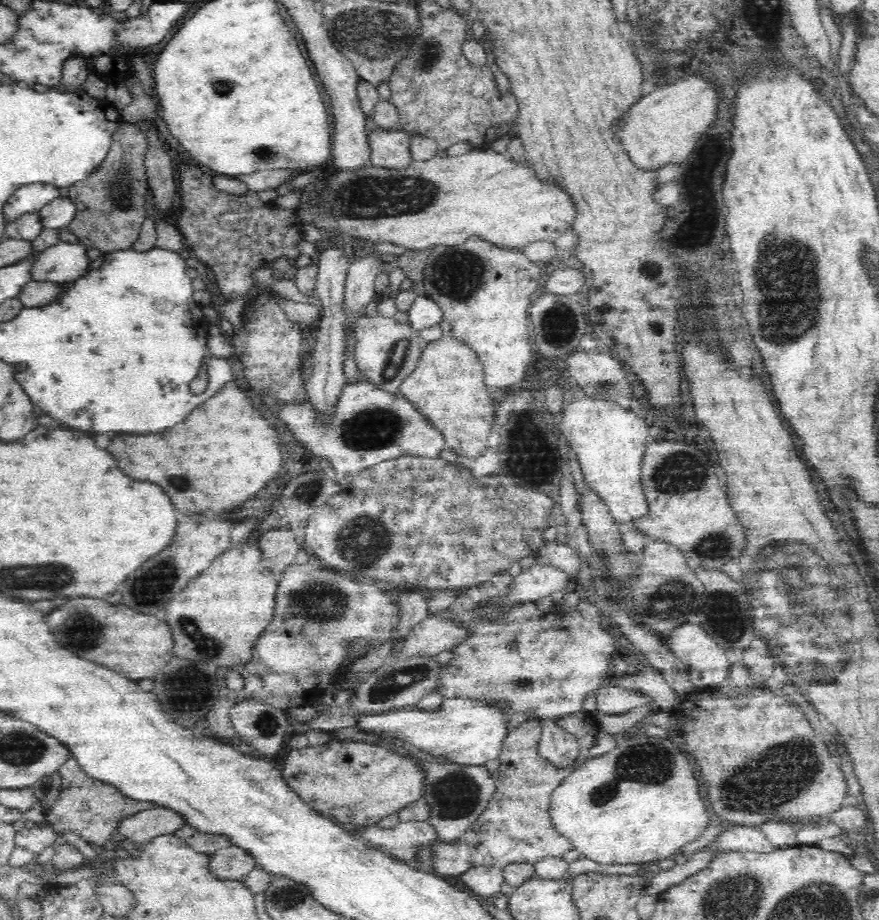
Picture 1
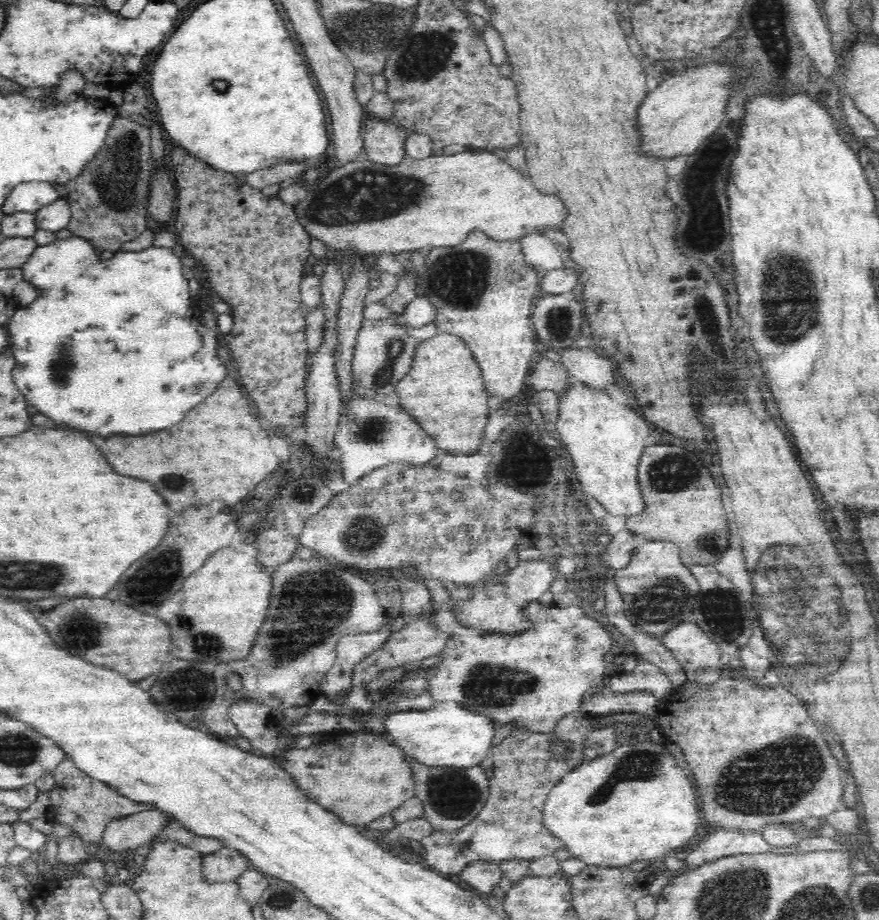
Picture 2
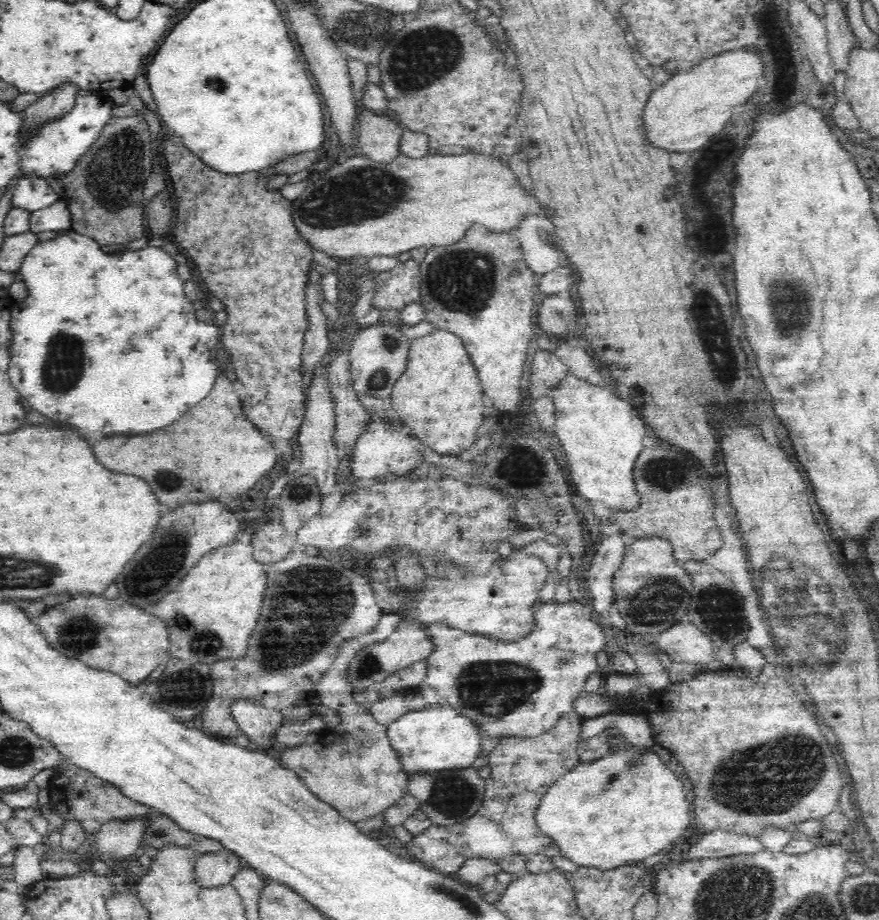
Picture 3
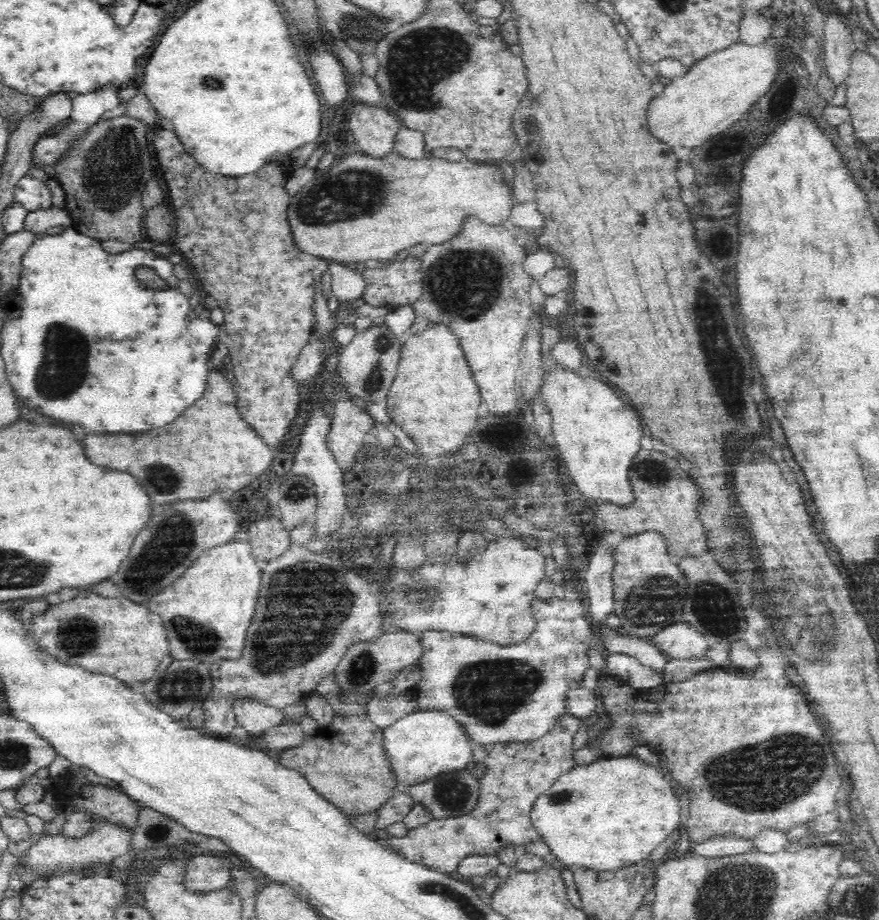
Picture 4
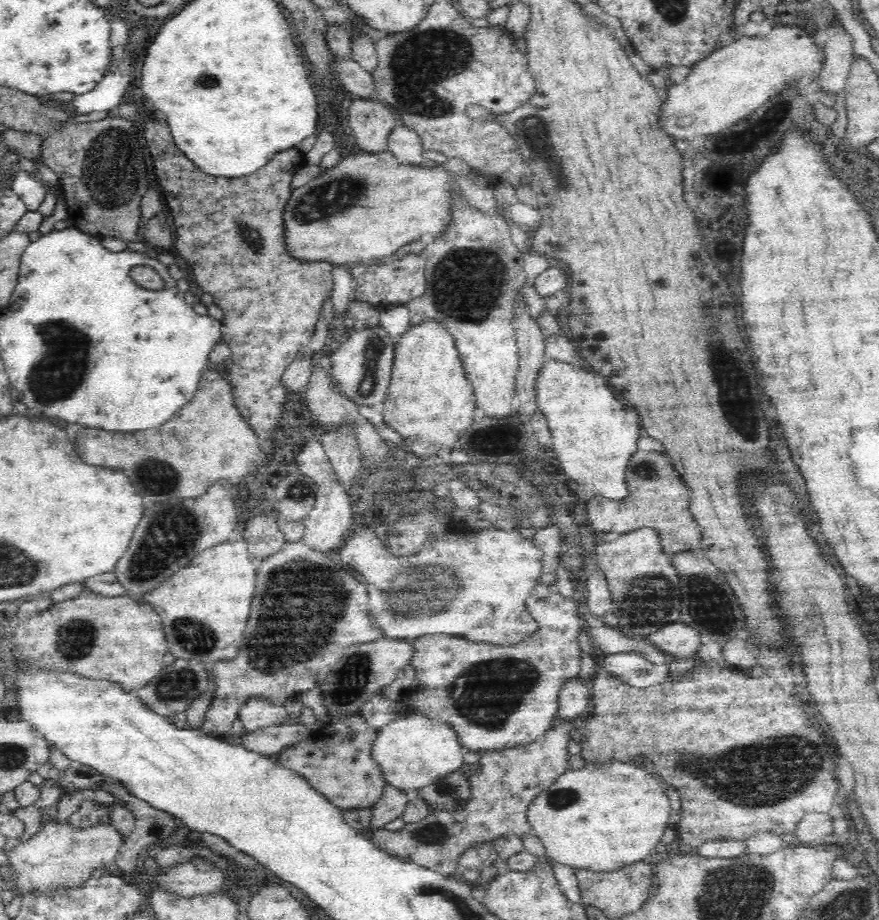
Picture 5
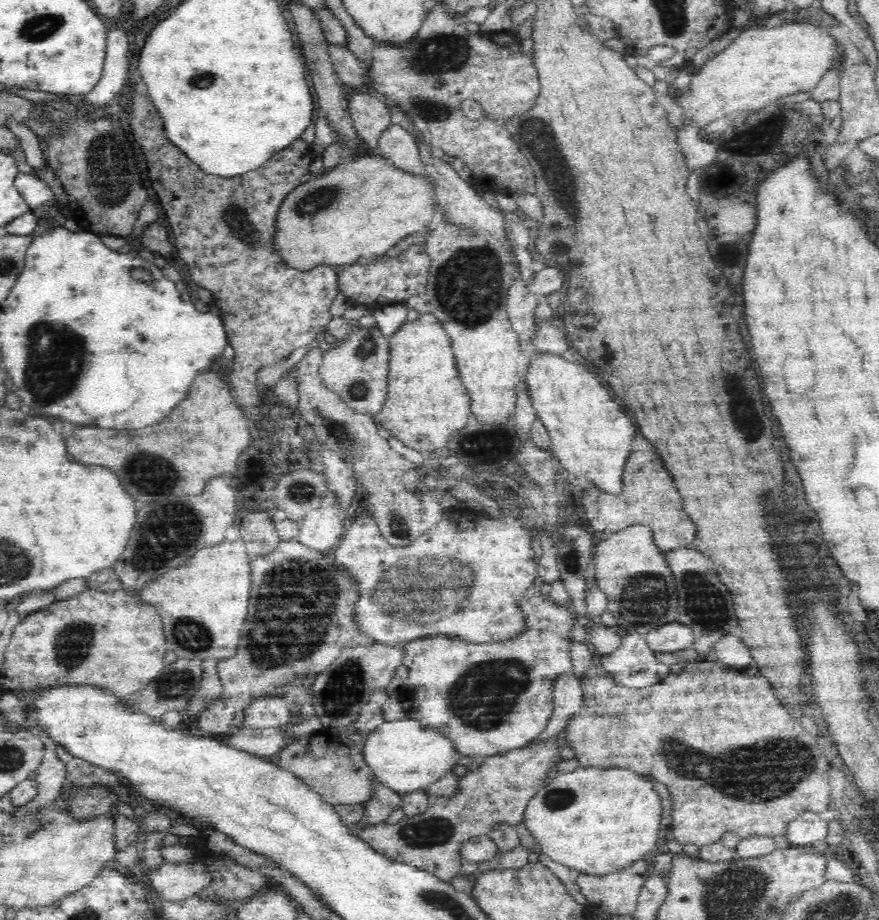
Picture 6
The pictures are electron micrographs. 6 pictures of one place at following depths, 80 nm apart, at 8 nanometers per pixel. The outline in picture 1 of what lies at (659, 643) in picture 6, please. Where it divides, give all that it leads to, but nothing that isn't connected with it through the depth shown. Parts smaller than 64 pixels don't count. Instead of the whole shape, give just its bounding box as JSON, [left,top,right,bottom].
[665,622,730,686]

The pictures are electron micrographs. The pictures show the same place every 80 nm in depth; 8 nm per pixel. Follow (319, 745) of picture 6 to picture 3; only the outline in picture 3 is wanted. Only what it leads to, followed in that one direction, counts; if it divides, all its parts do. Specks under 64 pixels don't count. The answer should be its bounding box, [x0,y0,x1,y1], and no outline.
[278,614,408,823]

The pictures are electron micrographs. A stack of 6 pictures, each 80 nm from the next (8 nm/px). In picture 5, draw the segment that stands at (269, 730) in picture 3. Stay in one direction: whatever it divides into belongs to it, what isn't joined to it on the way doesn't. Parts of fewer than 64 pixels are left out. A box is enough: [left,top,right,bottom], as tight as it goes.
[239,699,288,732]

